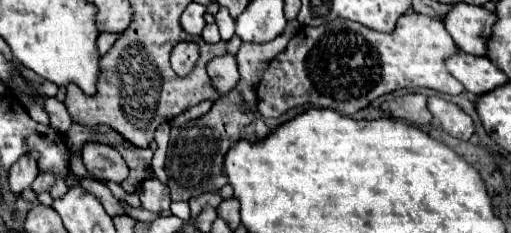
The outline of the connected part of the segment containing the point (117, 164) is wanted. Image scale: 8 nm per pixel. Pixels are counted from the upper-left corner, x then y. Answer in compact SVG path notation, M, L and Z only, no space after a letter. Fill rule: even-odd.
M84 143L84 165L88 169L90 175L94 175L96 179L108 179L114 183L122 183L130 169L124 163L124 159L120 159L120 153L104 143Z

